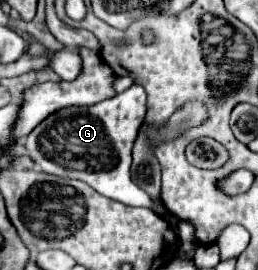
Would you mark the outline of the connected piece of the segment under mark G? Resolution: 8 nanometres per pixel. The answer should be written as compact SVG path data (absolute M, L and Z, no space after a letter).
M133 84L129 90L95 104L93 108L63 108L45 118L25 140L25 150L35 160L37 168L61 178L75 178L87 182L99 194L113 198L127 206L149 208L163 216L165 206L157 204L147 192L131 182L131 148L137 132L145 120L147 94L143 86Z

